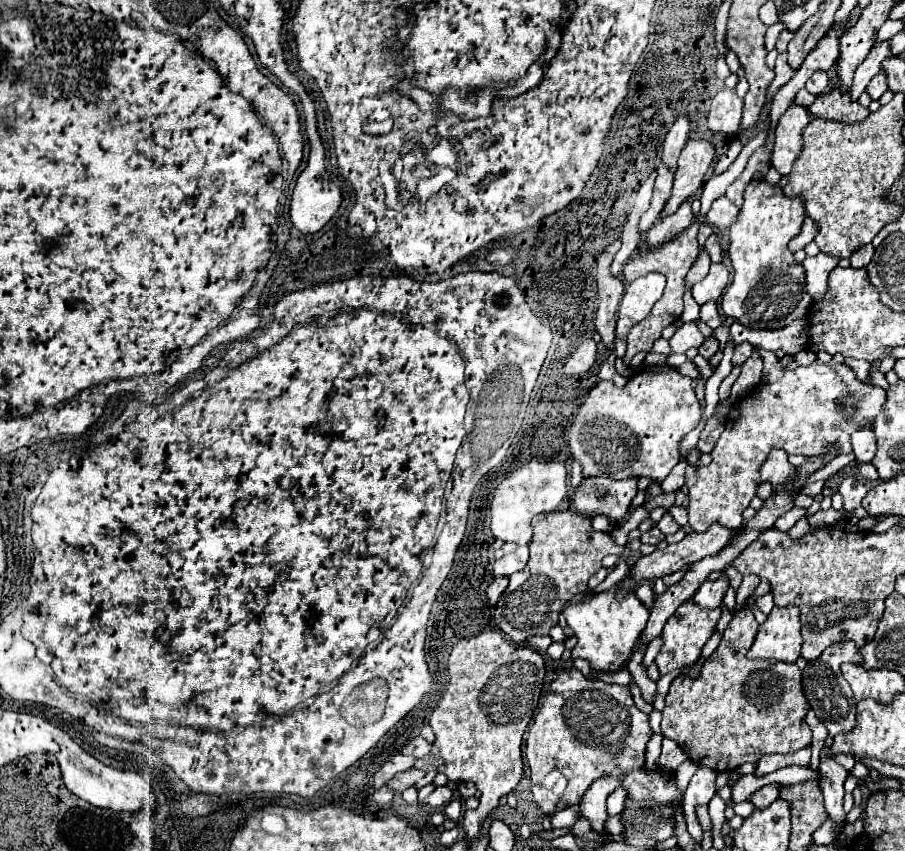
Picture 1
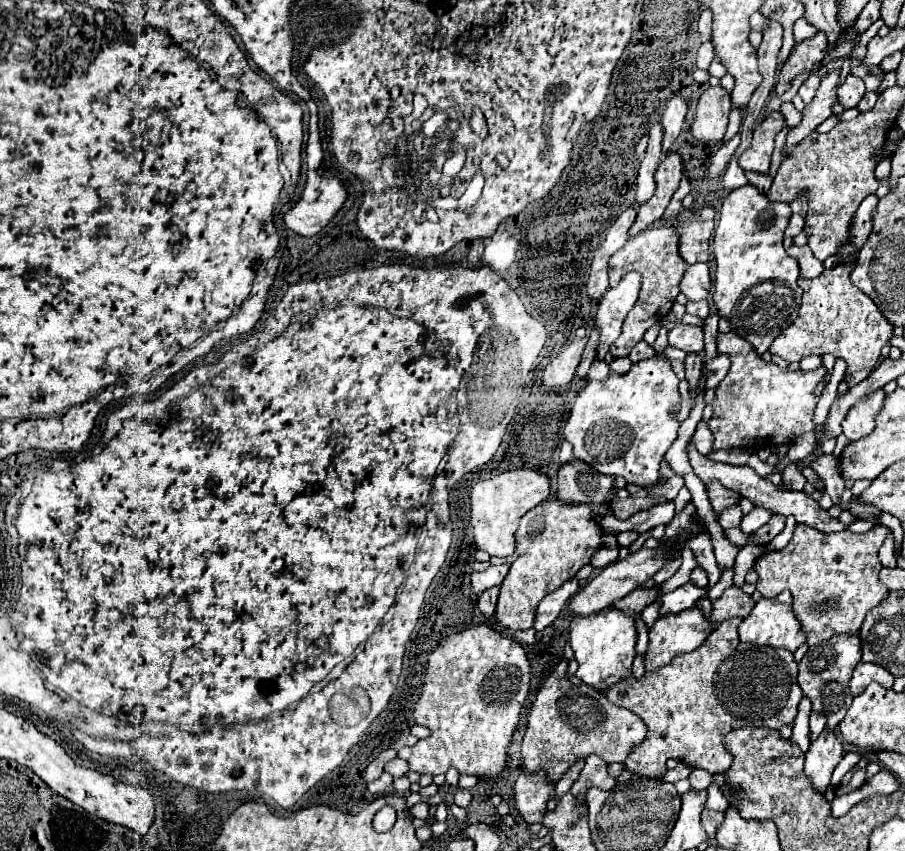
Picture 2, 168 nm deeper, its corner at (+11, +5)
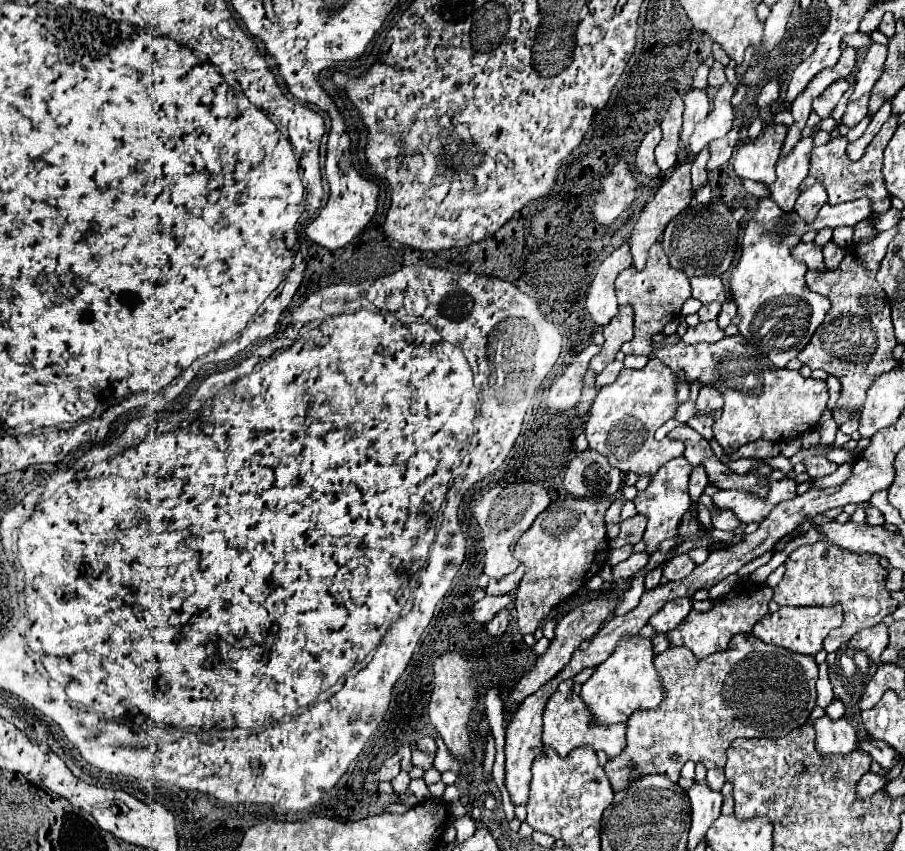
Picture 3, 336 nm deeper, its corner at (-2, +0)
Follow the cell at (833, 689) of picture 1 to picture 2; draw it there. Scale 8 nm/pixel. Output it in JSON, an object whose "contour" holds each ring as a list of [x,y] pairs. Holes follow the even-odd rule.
{"contour":[[[838,634],[838,636],[832,636],[828,642],[822,642],[820,646],[808,648],[806,656],[800,662],[798,684],[802,692],[812,700],[812,710],[828,718],[826,730],[834,730],[846,716],[848,706],[852,704],[854,696],[848,690],[848,682],[852,678],[854,666],[860,660],[862,660],[860,636],[858,634]]]}

